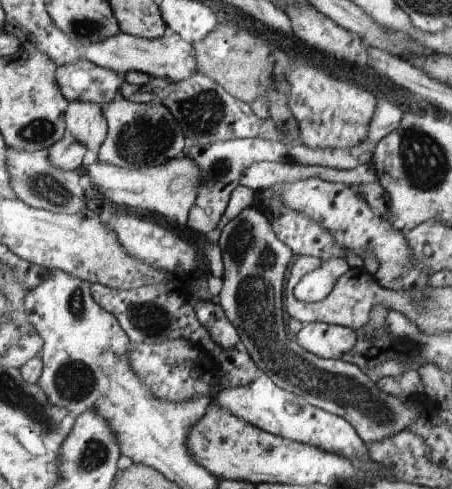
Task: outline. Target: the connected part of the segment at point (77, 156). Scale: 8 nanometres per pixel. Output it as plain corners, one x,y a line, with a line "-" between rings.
64,134
61,140
57,140
51,147
46,149
45,155
48,162
57,169
65,171
81,170
81,160
86,148

